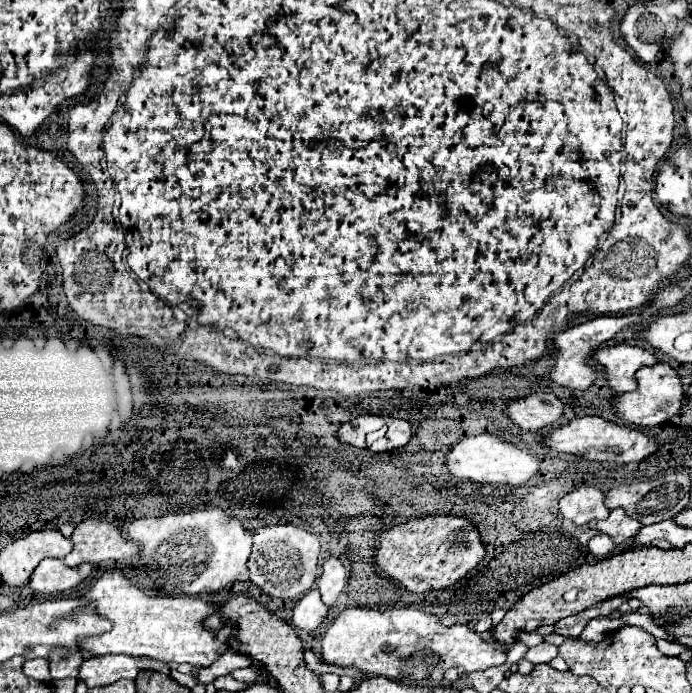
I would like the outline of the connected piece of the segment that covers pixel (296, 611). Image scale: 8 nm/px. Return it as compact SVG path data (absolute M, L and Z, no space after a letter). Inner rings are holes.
M309 590L301 596L297 606L293 608L293 626L305 632L313 632L327 616L329 608L321 602L319 590Z

